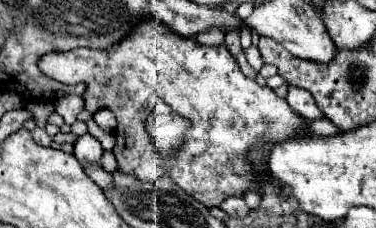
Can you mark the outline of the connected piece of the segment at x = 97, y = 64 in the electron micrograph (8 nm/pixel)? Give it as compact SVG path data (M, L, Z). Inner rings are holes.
M149 16L109 50L77 48L71 52L51 52L39 60L39 68L45 76L61 84L83 82L87 90L81 98L85 100L87 112L111 110L115 114L117 144L113 154L119 170L137 174L143 182L169 176L205 206L217 206L229 196L243 198L247 190L259 192L261 196L289 196L289 190L277 186L271 176L263 188L257 188L261 174L247 160L247 152L257 138L265 136L269 138L265 148L267 156L273 144L307 134L305 122L269 86L261 86L257 80L243 76L225 44L203 46L193 38L181 38L163 22ZM157 96L191 124L185 132L185 144L175 156L161 156L147 134L147 120L153 114Z

